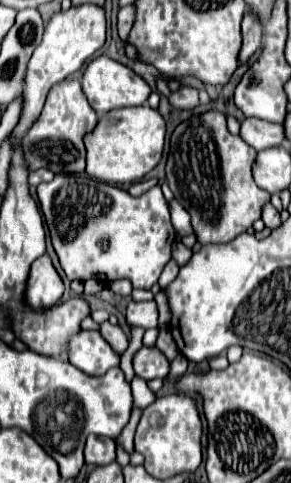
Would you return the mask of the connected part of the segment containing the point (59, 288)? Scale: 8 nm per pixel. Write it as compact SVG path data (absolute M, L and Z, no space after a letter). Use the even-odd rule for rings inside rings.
M48 255L38 257L32 263L28 287L26 287L26 301L32 307L52 307L60 301L64 293L64 283L54 269Z

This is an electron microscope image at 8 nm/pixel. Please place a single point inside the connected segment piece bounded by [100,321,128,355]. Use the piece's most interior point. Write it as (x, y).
(113, 334)

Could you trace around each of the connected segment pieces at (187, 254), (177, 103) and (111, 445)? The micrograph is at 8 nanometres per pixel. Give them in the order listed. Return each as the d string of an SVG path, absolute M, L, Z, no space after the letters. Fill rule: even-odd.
M176 238L176 241L172 244L172 258L181 267L190 260L193 252L190 248L187 248L180 240L180 238Z
M182 85L178 91L170 93L170 103L176 109L196 109L198 107L198 91L190 85Z
M88 437L84 447L84 459L90 465L108 465L116 459L116 443L108 437Z

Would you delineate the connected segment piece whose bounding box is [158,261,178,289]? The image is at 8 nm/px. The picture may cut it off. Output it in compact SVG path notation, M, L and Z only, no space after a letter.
M170 261L166 267L164 267L164 271L162 271L162 275L160 275L160 287L164 289L168 283L172 283L174 279L176 279L176 275L178 275L178 265L174 263L174 261Z

